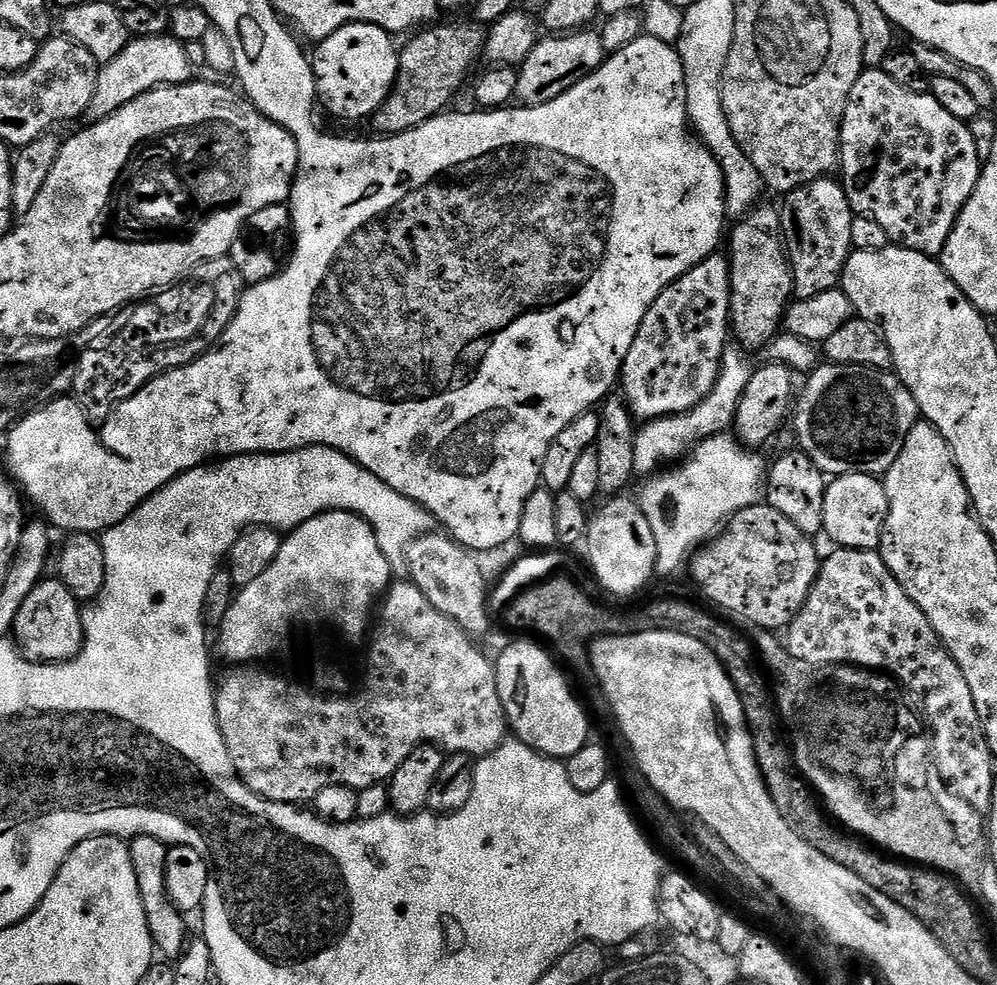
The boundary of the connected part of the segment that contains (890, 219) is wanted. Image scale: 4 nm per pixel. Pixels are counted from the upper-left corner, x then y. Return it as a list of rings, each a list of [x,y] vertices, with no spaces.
[[[880,68],[860,73],[854,90],[850,90],[840,123],[838,172],[853,213],[878,222],[895,247],[939,257],[946,238],[950,238],[950,230],[954,230],[958,214],[970,194],[974,194],[981,167],[969,125],[949,114],[928,92],[902,90],[902,86]]]

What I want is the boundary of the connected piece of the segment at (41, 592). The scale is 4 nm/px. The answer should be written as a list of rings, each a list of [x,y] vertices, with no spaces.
[[[45,578],[40,581],[26,602],[22,602],[22,610],[18,610],[18,618],[14,622],[11,635],[16,636],[15,647],[26,659],[41,664],[64,664],[80,654],[84,645],[84,614],[81,601],[66,590],[59,578]]]

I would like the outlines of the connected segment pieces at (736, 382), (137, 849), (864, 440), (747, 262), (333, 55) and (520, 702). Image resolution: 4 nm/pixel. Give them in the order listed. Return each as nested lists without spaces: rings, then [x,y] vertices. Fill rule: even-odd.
[[[725,351],[718,378],[707,398],[698,402],[698,406],[694,406],[689,412],[663,416],[661,420],[649,420],[637,431],[634,446],[637,473],[652,472],[663,460],[676,460],[687,448],[694,447],[699,440],[708,440],[711,436],[716,436],[727,428],[729,431],[733,427],[738,402],[746,390],[746,382],[750,382],[754,368],[753,365],[748,365],[748,360],[744,357],[747,355],[743,351],[732,351]]]
[[[134,836],[128,844],[130,862],[134,862],[134,878],[138,878],[138,894],[146,910],[146,922],[152,935],[152,942],[157,953],[171,958],[179,958],[184,953],[190,939],[185,913],[172,905],[166,890],[166,858],[169,845],[163,844],[153,836]]]
[[[824,362],[816,367],[805,380],[808,381],[805,382],[804,389],[801,392],[799,389],[798,399],[794,404],[794,415],[790,420],[790,424],[796,427],[796,440],[800,443],[797,444],[799,451],[806,453],[820,467],[821,472],[832,478],[845,476],[846,474],[866,474],[867,476],[875,476],[877,478],[883,477],[884,473],[890,470],[890,466],[894,466],[894,461],[898,459],[898,454],[902,454],[902,446],[906,442],[906,434],[910,434],[912,427],[921,419],[920,407],[918,402],[914,402],[914,394],[910,394],[910,390],[906,390],[906,386],[899,376],[882,368],[842,366],[841,364]]]
[[[757,206],[748,215],[731,225],[726,240],[726,255],[730,266],[730,332],[741,349],[767,349],[776,339],[784,322],[784,313],[793,303],[792,267],[788,264],[788,252],[784,248],[784,231],[780,225],[780,213],[775,207]]]
[[[347,24],[315,45],[316,53],[310,56],[316,79],[314,92],[330,115],[340,120],[371,118],[384,105],[400,65],[398,44],[396,48],[392,40],[386,29],[373,24]]]
[[[512,644],[495,661],[498,694],[502,698],[504,713],[508,719],[508,727],[514,733],[515,739],[530,746],[541,756],[547,756],[557,762],[567,761],[569,756],[578,754],[590,742],[588,736],[588,716],[582,705],[576,701],[568,680],[556,669],[556,664],[536,644]]]

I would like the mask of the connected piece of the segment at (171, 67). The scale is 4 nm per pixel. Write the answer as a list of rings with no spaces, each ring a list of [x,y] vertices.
[[[171,34],[129,39],[126,50],[122,50],[118,58],[101,67],[94,98],[90,98],[86,106],[86,116],[87,112],[89,116],[87,119],[95,122],[110,118],[110,114],[134,102],[134,98],[153,92],[155,88],[175,88],[177,84],[189,83],[193,76],[194,69],[186,59],[184,45],[175,40]]]

